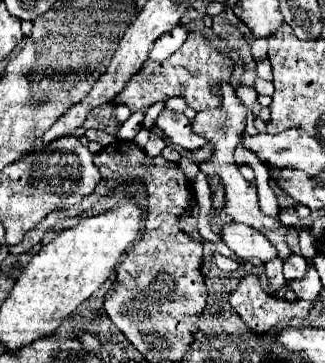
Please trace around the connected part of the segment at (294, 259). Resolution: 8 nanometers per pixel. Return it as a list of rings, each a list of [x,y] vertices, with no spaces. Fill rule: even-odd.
[[[293,254],[283,266],[283,274],[287,280],[299,280],[305,276],[305,272],[307,272],[307,260],[297,254]]]

